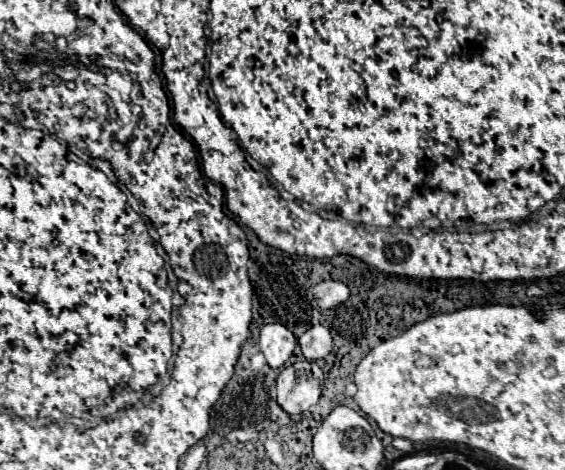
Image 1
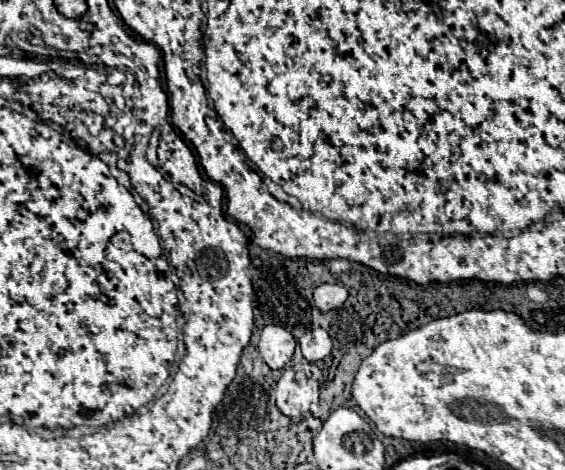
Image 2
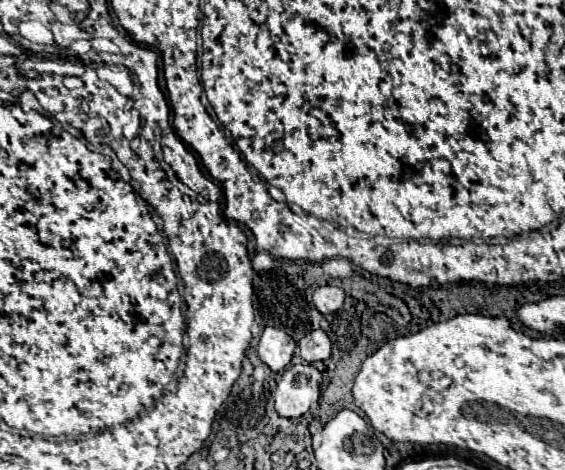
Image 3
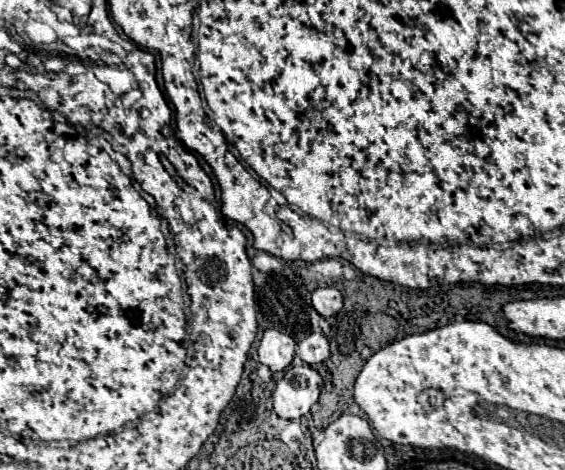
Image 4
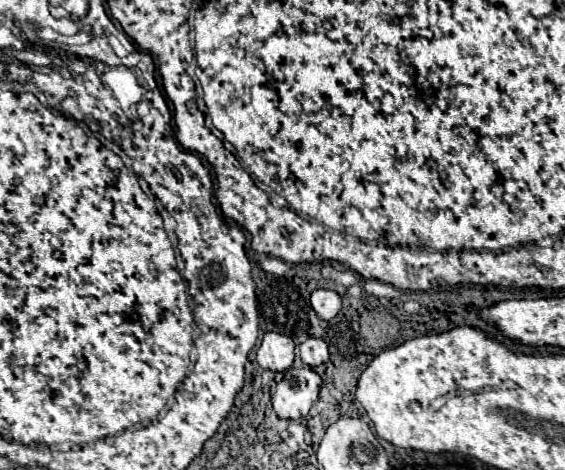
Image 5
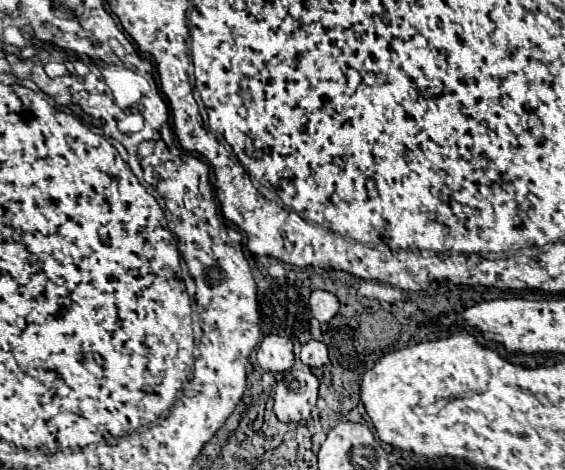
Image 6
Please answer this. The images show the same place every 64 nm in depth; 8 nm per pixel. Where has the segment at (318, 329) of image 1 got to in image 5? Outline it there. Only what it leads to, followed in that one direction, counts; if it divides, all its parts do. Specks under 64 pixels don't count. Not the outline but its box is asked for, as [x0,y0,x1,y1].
[298,338,328,366]

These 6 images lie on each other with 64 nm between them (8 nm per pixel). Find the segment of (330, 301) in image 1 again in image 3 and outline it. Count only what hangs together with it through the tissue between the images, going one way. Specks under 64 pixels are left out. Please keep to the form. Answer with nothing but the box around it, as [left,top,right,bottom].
[314,286,346,314]

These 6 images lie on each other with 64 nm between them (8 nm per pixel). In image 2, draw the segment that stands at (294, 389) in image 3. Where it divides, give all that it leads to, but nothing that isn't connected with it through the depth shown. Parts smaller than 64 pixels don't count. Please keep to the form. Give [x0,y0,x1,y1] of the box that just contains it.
[276,362,320,418]

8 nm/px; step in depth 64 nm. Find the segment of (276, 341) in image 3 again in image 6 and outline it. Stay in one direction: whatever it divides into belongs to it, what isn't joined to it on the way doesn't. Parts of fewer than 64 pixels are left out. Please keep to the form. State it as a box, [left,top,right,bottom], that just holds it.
[258,334,294,372]

